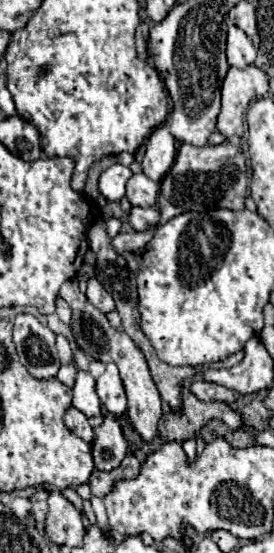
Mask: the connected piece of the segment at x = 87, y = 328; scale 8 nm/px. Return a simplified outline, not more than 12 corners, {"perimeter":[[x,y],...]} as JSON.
{"perimeter":[[59,292],[71,308],[79,350],[115,362],[127,416],[143,440],[157,436],[161,398],[135,342],[115,330],[79,292]]}

